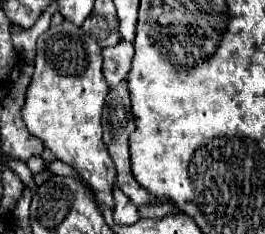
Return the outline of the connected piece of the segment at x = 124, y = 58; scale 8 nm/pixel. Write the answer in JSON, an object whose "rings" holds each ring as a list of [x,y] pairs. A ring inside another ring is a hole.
{"rings":[[[127,41],[103,49],[103,75],[111,87],[117,81],[121,83],[121,79],[127,79],[127,73],[131,69],[131,59],[133,59],[133,45]]]}

